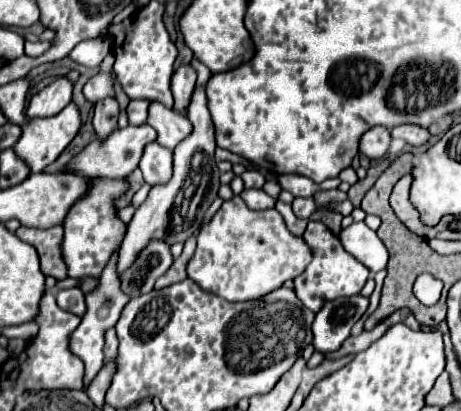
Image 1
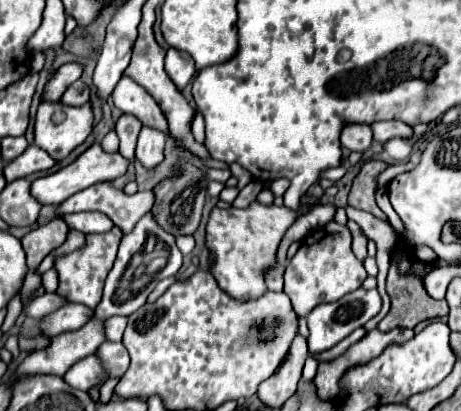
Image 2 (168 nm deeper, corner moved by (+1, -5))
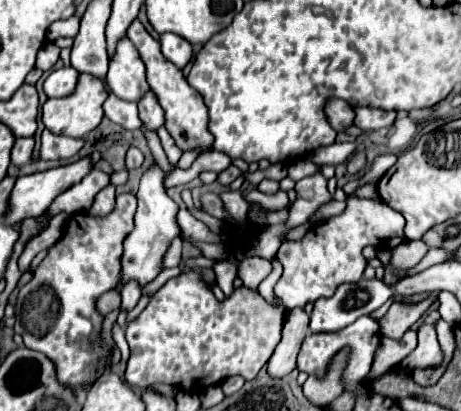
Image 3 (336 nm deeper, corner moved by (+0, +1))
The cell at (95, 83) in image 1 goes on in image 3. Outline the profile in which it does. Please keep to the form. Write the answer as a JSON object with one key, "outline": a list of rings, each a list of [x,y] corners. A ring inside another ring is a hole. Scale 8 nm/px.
{"outline":[[[70,66],[70,68],[60,68],[54,70],[46,82],[44,82],[44,92],[48,98],[64,98],[68,94],[72,94],[76,90],[78,84],[78,72]]]}

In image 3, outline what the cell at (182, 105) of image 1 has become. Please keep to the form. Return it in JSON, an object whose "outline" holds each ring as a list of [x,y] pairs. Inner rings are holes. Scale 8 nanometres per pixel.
{"outline":[[[162,34],[160,36],[160,44],[162,44],[162,54],[176,64],[178,68],[184,68],[190,60],[192,60],[192,44],[186,42],[184,38],[176,36],[176,34]]]}

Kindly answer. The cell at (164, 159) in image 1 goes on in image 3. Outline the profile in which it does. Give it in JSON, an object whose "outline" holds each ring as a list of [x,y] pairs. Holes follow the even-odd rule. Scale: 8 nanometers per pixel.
{"outline":[[[148,92],[148,94],[142,98],[142,102],[138,102],[138,110],[140,110],[140,120],[144,122],[146,130],[158,132],[158,128],[166,124],[164,110],[162,110],[162,106],[158,104],[158,100],[154,98],[152,92]]]}

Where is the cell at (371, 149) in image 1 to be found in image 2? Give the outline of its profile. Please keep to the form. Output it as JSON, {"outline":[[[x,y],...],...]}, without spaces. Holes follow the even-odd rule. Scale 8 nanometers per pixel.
{"outline":[[[345,124],[341,144],[351,152],[365,152],[373,144],[373,132],[367,124]]]}

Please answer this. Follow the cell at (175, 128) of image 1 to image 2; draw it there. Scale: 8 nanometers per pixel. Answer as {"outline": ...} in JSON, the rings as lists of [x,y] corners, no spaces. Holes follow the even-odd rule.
{"outline":[[[123,76],[113,94],[113,104],[125,112],[125,114],[133,114],[137,116],[145,126],[153,126],[153,128],[159,128],[163,130],[165,134],[169,134],[167,130],[167,122],[165,122],[165,116],[161,112],[161,108],[157,106],[157,102],[145,92],[145,88],[141,88],[137,82],[133,82],[129,76]]]}

